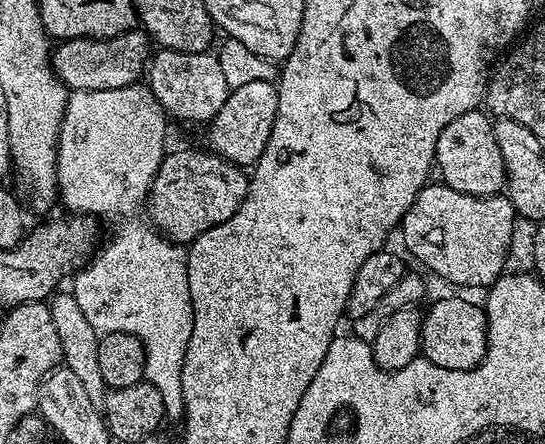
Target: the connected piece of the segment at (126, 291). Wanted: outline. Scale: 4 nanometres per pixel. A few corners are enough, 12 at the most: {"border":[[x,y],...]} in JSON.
{"border":[[147,85],[70,92],[58,198],[111,240],[74,272],[183,417],[187,253],[135,216],[167,143]]}

